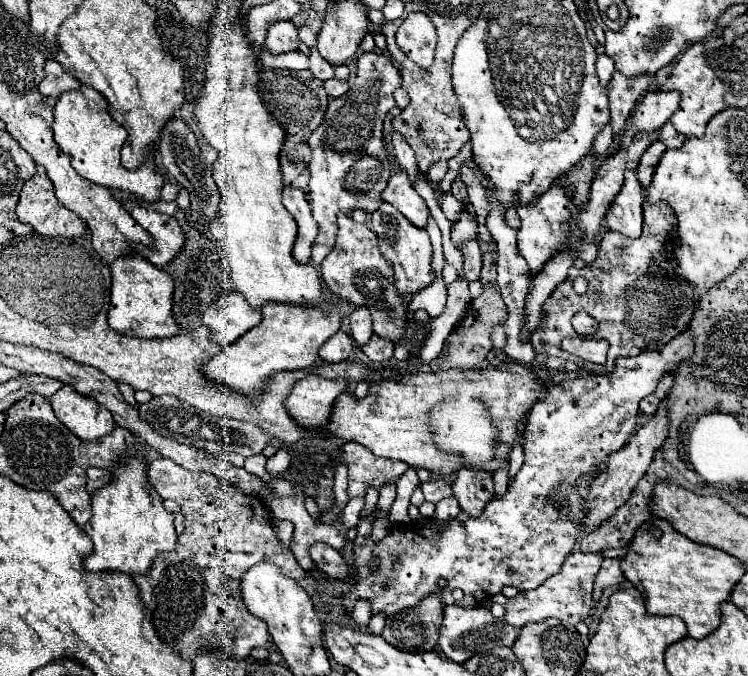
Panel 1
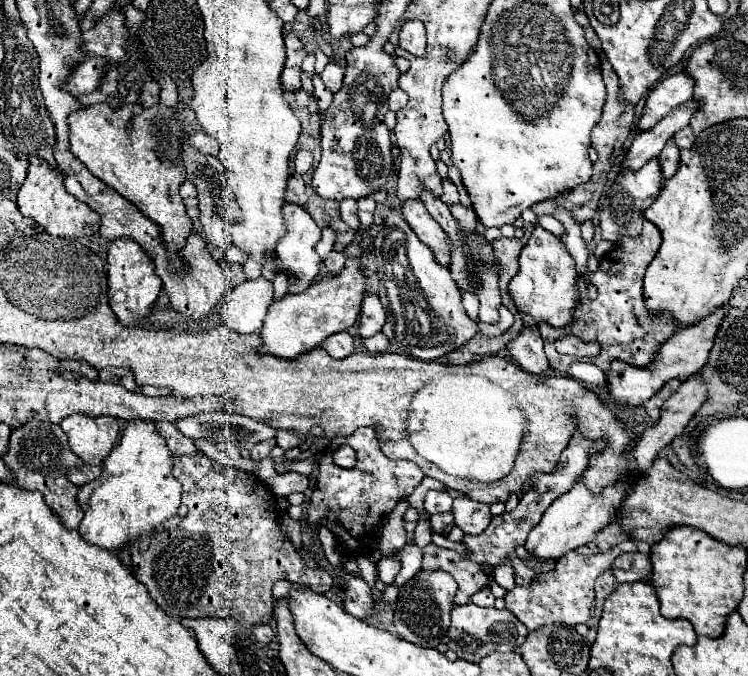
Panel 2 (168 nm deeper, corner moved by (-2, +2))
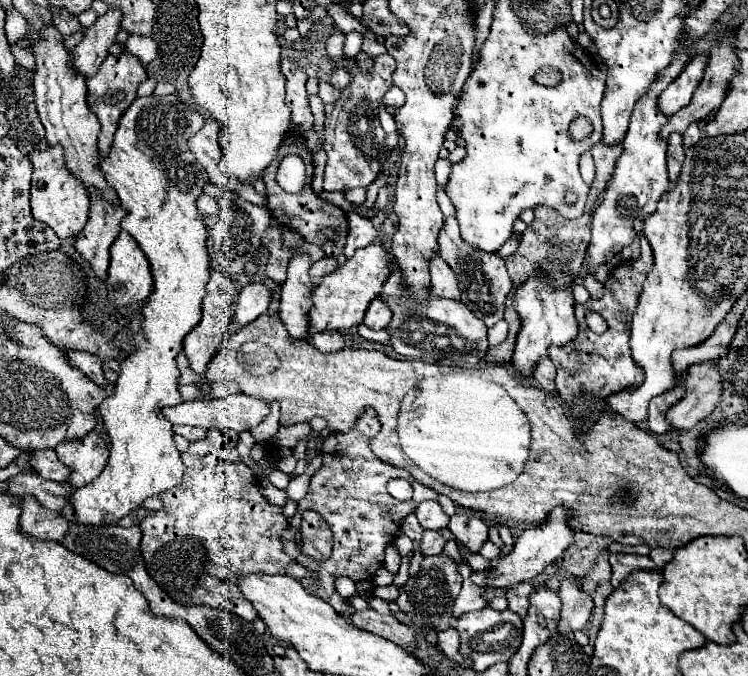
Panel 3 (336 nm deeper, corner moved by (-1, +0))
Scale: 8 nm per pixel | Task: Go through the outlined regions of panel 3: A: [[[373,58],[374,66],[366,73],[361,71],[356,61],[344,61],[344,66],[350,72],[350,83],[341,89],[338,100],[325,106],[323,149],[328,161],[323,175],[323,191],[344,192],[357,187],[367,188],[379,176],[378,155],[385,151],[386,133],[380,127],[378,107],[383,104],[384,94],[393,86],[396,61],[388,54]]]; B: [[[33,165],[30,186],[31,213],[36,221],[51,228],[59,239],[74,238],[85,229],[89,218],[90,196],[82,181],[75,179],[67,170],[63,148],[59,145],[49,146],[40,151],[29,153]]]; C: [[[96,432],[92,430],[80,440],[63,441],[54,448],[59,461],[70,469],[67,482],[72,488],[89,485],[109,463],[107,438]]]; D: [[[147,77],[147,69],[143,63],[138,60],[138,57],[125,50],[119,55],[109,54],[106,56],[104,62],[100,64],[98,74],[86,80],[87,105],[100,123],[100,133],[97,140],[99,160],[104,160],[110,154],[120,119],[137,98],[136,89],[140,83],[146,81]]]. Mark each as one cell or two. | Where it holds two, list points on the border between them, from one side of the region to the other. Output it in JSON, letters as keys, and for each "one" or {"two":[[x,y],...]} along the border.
{"A":"one","B":"one","C":"one","D":"one"}

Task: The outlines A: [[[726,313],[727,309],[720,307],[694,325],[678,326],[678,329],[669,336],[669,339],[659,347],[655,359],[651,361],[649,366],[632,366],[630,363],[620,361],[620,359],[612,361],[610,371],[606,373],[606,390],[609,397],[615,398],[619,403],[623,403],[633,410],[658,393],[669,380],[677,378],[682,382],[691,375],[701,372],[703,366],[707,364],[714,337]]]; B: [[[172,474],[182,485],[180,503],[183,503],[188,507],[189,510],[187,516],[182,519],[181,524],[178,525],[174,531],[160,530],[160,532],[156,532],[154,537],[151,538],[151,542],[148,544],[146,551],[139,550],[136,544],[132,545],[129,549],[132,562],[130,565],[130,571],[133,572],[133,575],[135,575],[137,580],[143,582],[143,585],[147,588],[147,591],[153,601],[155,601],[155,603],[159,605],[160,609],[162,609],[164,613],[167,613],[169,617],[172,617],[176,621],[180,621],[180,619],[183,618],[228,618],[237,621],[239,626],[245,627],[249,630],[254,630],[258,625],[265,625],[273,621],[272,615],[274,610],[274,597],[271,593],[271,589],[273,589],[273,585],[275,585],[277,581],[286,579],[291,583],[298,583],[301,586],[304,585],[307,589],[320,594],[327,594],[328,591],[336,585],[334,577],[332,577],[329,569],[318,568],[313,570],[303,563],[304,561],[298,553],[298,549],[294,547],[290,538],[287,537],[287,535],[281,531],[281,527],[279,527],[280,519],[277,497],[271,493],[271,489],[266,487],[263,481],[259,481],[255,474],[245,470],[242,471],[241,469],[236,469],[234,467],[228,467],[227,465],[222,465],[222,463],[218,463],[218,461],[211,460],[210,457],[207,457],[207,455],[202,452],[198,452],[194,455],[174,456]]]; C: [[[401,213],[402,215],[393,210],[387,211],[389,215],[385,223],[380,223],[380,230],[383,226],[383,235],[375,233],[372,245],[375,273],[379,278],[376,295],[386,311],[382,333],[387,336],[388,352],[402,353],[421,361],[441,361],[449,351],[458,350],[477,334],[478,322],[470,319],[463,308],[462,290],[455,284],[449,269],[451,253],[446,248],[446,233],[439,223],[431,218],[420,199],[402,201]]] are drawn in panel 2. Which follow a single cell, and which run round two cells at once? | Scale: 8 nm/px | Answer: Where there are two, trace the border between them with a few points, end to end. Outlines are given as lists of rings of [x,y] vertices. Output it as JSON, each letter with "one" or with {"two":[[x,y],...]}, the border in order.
{"A":"one","B":"one","C":{"two":[[402,215],[414,233],[430,248],[435,259],[448,266]]}}

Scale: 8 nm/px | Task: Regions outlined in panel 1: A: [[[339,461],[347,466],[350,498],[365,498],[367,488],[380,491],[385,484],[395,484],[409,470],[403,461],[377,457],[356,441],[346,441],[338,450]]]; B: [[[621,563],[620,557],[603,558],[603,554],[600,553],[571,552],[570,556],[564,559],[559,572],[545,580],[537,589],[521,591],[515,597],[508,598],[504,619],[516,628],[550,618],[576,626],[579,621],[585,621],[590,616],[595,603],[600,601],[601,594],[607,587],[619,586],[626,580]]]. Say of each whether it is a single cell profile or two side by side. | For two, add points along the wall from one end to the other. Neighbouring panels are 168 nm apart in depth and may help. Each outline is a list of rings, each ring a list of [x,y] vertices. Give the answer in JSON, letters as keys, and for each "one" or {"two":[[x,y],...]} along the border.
{"A":"one","B":{"two":[[604,558],[594,578],[591,594],[595,602]]}}

